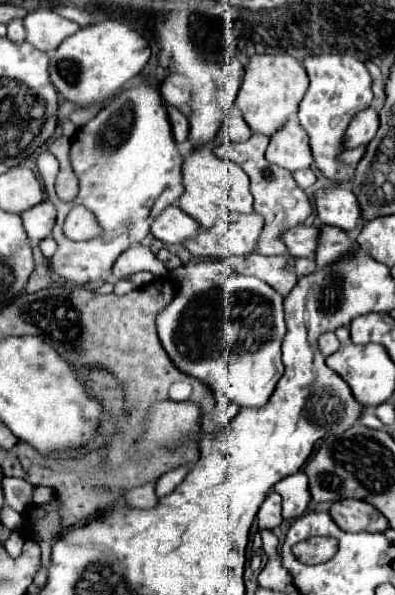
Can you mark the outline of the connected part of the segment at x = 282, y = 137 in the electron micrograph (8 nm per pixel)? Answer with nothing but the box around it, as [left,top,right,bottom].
[265,119,313,171]

